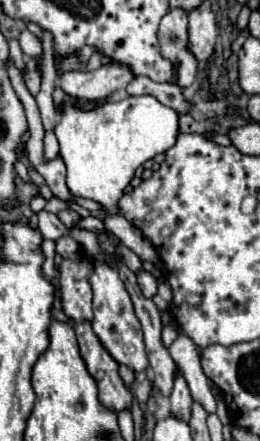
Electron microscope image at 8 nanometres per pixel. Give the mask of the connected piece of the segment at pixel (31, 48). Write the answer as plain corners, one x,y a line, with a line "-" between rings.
29,31
21,33
19,43
21,43
21,49
27,57
41,57
41,43
33,33
29,33

